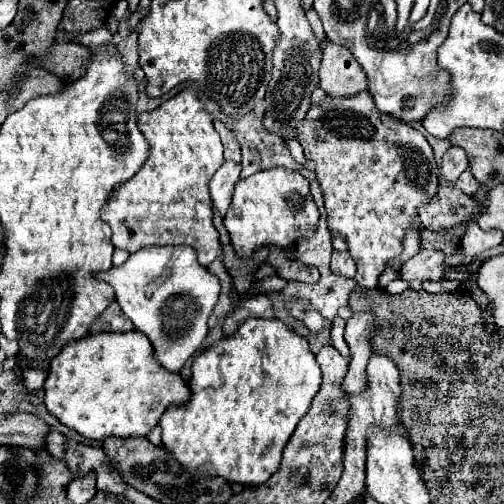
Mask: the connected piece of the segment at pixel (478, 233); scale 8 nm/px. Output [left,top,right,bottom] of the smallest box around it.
[460,222,502,258]

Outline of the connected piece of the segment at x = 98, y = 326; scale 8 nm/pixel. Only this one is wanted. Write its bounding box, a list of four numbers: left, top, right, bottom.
[90,302,132,332]

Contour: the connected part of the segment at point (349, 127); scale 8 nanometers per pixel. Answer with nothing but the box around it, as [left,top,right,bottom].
[298,92,440,288]

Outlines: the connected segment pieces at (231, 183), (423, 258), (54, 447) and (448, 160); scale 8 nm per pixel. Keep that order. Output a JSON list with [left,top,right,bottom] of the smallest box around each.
[[210,162,240,216],[400,250,446,280],[46,430,64,458],[442,146,468,182]]

